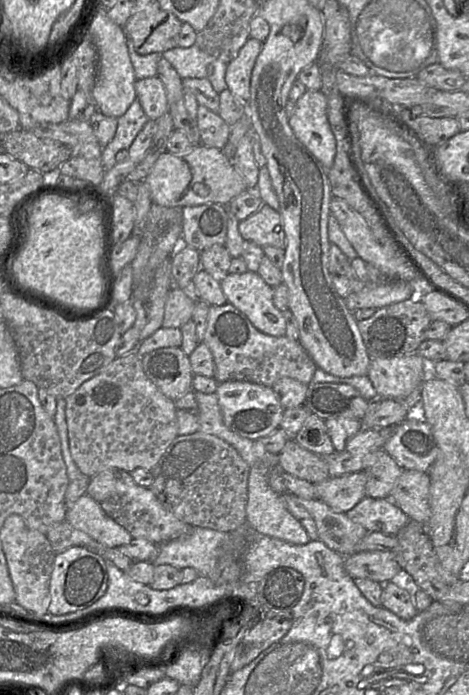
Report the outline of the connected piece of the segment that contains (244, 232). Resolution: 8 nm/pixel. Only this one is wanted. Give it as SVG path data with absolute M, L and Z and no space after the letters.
M262 204L257 212L239 222L242 238L261 248L273 246L286 248L286 236L279 212L267 204Z

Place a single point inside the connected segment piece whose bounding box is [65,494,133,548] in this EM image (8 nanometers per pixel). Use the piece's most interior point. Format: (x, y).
(85, 514)

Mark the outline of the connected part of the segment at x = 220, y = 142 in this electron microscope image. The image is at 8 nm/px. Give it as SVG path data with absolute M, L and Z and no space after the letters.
M199 105L197 126L201 144L221 150L225 147L230 135L231 126L229 126L218 113Z

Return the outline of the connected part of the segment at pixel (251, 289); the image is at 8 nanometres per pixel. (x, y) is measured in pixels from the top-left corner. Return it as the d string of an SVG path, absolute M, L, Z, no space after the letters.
M257 272L228 274L220 284L228 302L241 311L260 332L280 337L286 334L286 321L273 302L274 288Z

